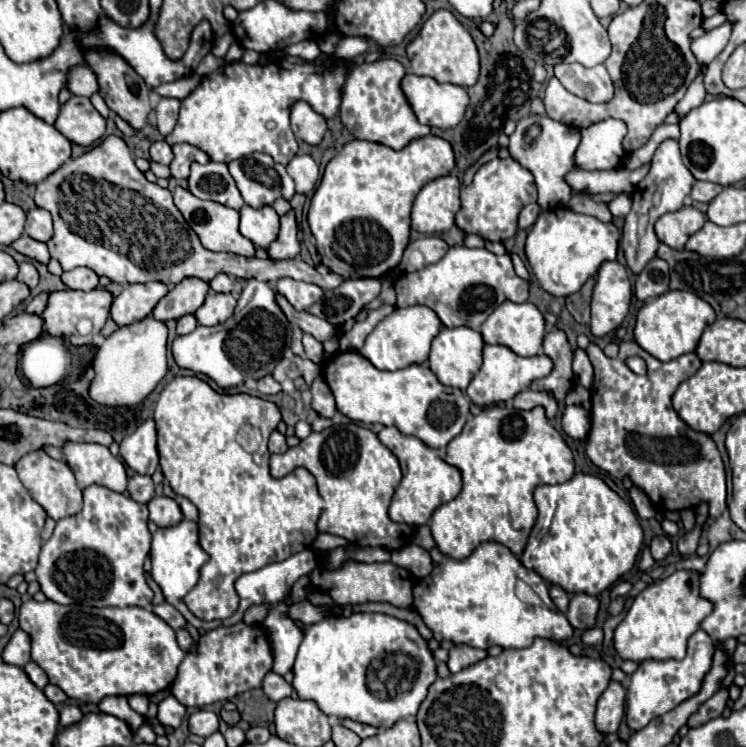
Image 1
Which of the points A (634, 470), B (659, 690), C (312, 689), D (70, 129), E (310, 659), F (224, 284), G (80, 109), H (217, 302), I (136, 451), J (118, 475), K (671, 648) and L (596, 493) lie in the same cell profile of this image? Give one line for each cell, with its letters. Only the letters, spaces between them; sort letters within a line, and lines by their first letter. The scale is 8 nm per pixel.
A
B
C E
D G
F
H
I
J
K
L

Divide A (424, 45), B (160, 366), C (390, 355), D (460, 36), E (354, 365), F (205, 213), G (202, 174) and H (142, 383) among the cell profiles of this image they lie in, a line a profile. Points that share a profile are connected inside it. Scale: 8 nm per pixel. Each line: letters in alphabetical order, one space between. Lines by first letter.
A D
B H
C
E
F
G

